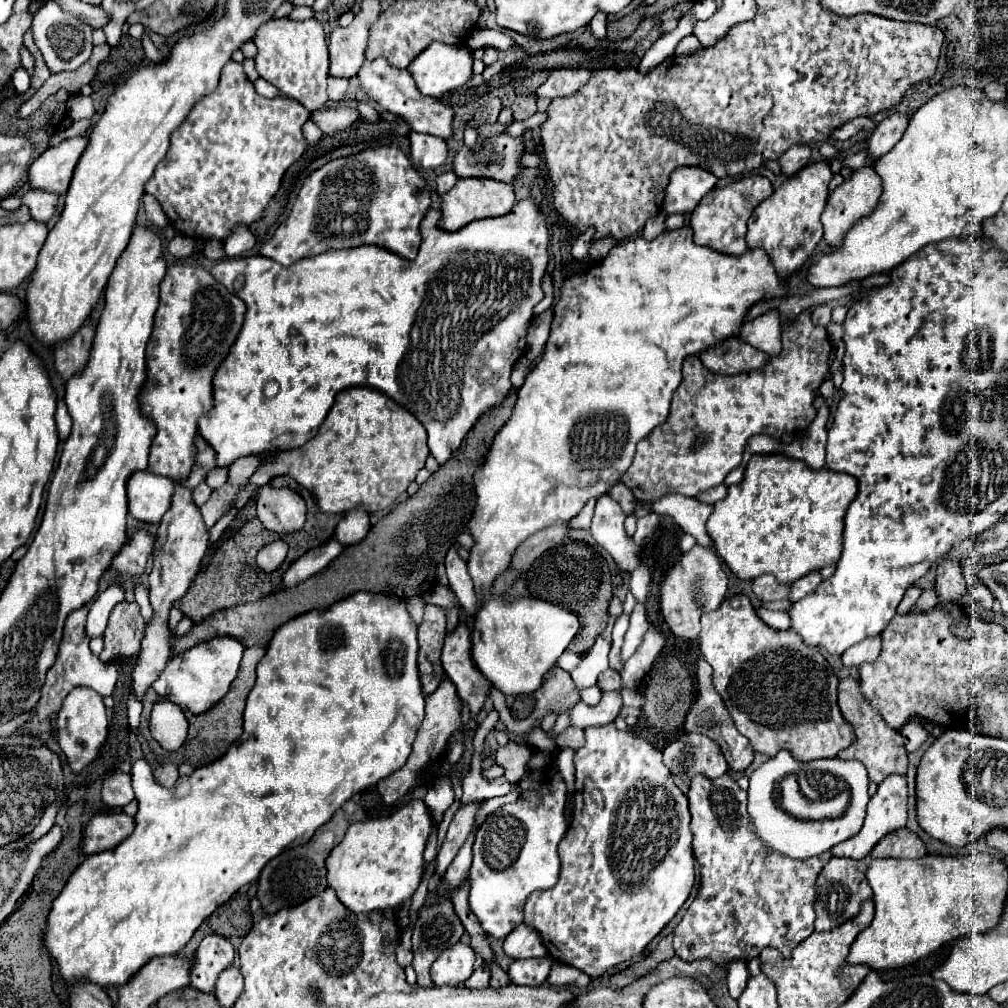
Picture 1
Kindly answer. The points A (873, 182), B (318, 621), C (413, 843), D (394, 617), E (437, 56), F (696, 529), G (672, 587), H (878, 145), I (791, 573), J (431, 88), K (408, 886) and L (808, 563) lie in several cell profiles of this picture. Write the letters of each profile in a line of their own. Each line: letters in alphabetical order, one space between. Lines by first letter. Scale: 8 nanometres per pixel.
A
B D
C K
E J
F
G
H
I L

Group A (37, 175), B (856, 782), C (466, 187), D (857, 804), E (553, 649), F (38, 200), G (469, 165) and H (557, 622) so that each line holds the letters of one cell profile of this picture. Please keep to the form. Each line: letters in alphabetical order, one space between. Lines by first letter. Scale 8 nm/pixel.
A
B D
C
E H
F
G

